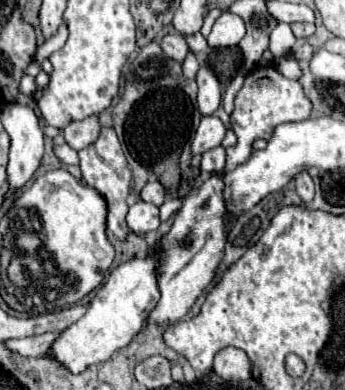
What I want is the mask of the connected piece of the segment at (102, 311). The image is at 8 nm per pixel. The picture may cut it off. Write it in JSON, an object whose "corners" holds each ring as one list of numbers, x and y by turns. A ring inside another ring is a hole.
{"corners":[[133,257,115,267,107,283,91,301,87,313,55,339,49,355,71,373,83,373,85,369,107,361,117,349,129,345,129,341,143,329,145,315,157,305,159,299,155,267,157,263,153,259,141,257]]}

